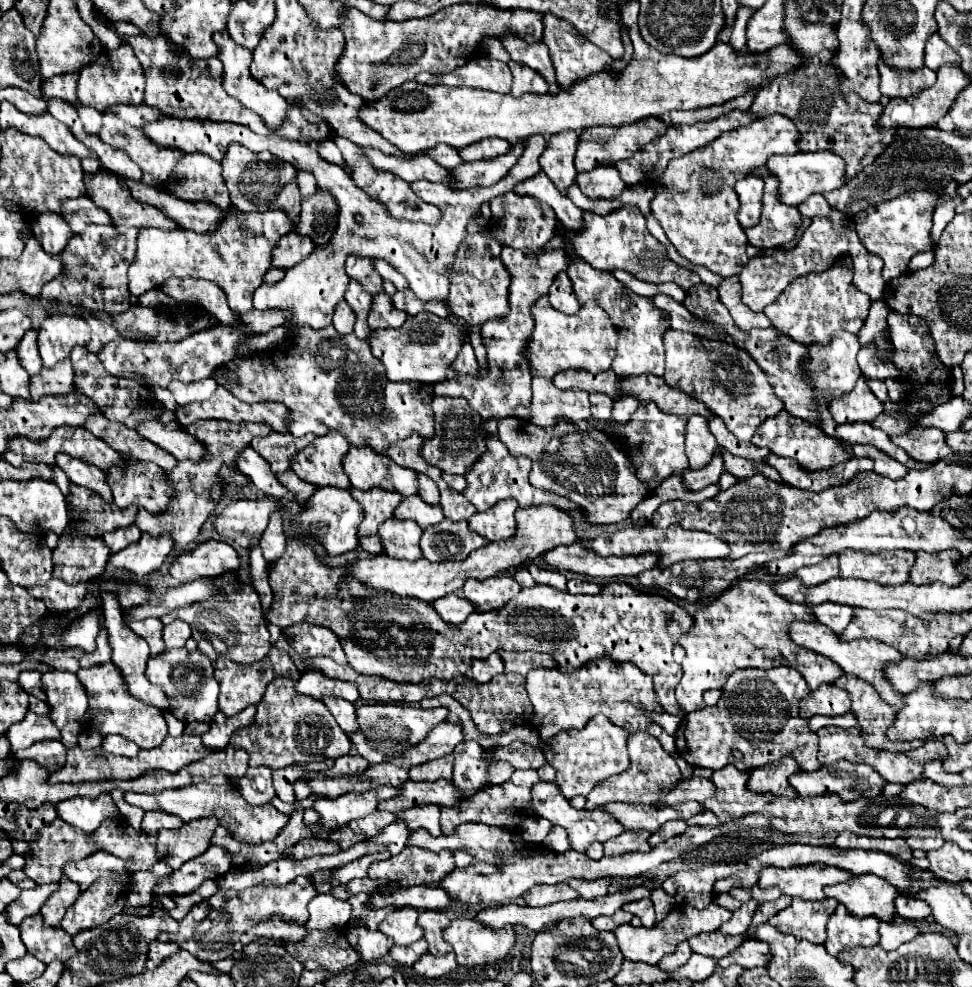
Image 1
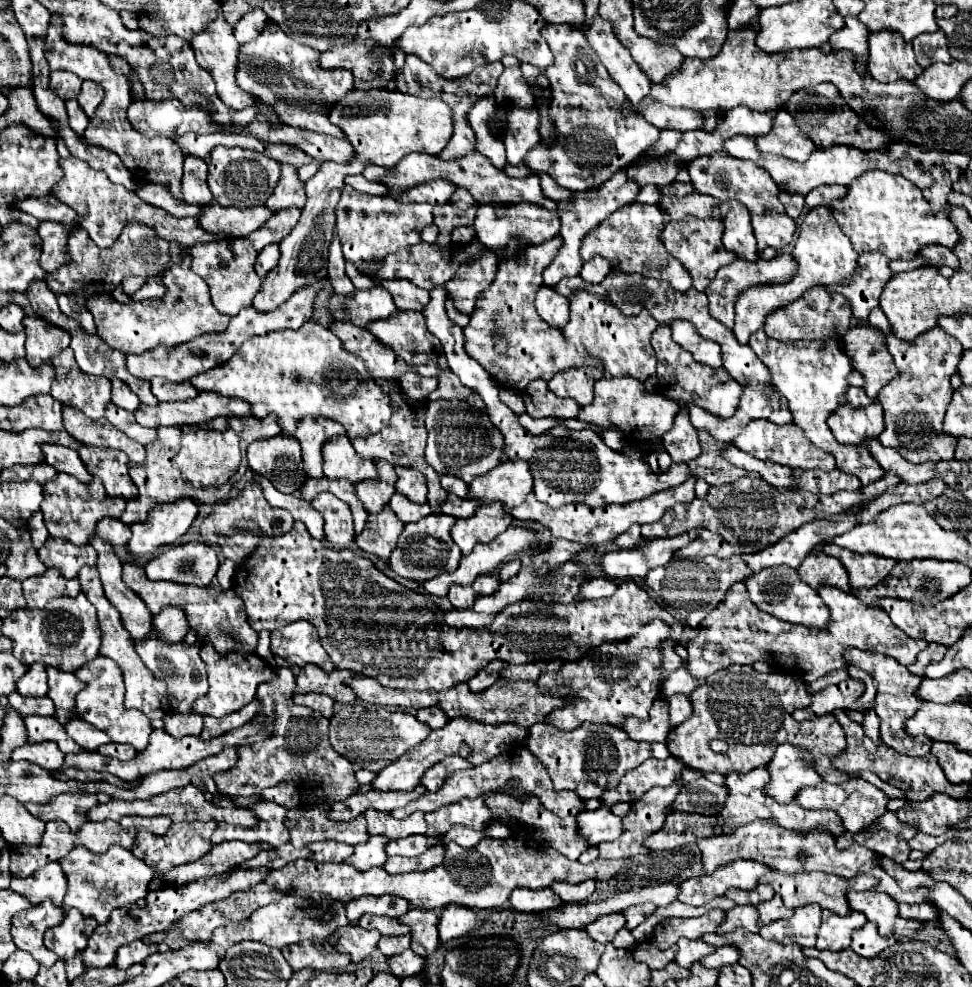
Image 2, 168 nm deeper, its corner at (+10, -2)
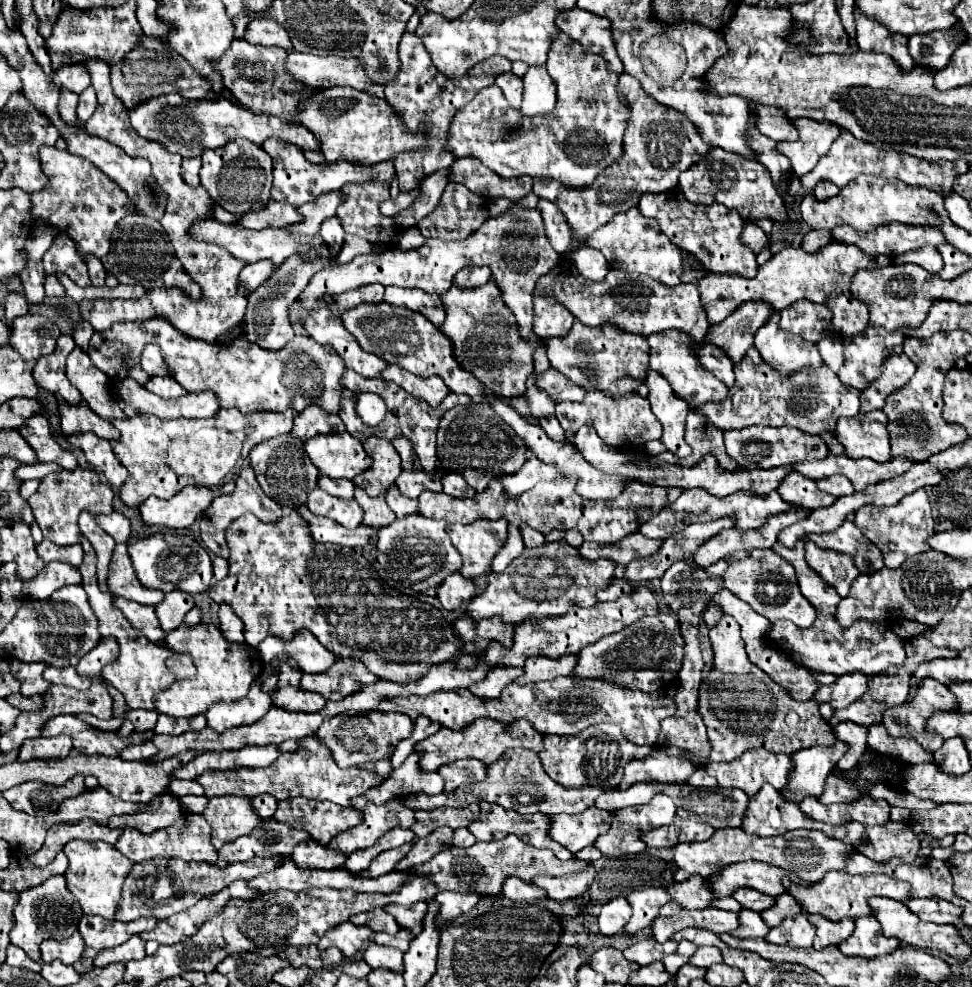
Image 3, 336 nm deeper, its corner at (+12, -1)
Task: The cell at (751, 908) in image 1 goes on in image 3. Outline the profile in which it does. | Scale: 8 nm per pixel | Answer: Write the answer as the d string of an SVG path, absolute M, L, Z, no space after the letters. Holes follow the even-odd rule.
M742 909L738 919L740 919L740 927L736 931L732 931L734 937L740 937L740 939L746 939L746 937L766 937L766 933L770 931L770 927L762 921L760 913L756 913L756 911Z

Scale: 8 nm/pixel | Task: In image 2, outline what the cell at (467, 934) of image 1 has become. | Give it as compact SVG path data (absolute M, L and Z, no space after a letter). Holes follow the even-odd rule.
M450 904L450 908L444 908L438 922L440 942L446 944L454 938L466 938L478 926L478 918L472 916L470 908L458 908L458 904Z

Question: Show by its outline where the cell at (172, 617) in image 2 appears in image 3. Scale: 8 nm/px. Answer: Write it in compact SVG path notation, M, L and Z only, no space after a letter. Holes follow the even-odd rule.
M170 591L170 593L166 593L166 597L156 605L156 615L160 619L162 631L170 633L176 627L180 627L180 623L184 623L184 615L192 607L194 607L192 595L188 595L184 591Z

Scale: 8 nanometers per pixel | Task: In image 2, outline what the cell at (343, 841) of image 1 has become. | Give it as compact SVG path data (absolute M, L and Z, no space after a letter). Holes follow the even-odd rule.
M336 840L312 842L308 844L308 848L312 852L310 860L318 860L318 862L344 862L354 852L354 846Z

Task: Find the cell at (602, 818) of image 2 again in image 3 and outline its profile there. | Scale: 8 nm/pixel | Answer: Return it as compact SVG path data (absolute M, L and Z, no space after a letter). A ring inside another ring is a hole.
M590 807L576 815L560 813L548 819L550 839L558 841L570 853L578 853L586 845L592 845L598 835L604 835L604 831L610 829L610 813L598 807Z

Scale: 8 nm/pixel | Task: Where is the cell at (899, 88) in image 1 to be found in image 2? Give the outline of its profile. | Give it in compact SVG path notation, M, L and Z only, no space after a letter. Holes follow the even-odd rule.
M890 30L872 32L868 44L870 44L868 72L874 80L914 82L918 78L918 72L922 74L922 68L918 68L910 44L906 44L902 36L896 36L896 32Z

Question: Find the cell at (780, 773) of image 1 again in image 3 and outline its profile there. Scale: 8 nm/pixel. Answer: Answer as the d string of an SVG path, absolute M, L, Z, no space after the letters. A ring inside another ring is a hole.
M836 739L830 747L810 747L792 753L794 771L790 773L788 787L782 791L782 795L788 795L788 799L796 799L798 803L808 795L820 795L828 773L846 751L848 743Z

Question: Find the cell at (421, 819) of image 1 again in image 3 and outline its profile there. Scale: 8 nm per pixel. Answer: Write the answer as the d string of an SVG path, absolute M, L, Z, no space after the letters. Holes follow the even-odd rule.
M386 801L382 805L368 803L366 809L362 811L362 823L336 835L332 843L328 843L330 849L340 851L342 855L350 855L356 849L366 849L372 847L386 831L392 827L412 827L414 823L414 811L408 809L402 801Z

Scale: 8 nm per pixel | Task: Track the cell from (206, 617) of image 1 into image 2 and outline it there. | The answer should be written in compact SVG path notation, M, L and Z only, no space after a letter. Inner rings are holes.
M124 564L122 570L122 580L126 582L128 588L132 588L150 608L150 612L156 616L156 612L162 612L166 606L178 606L184 610L186 614L186 622L190 626L190 630L196 632L196 638L200 644L206 644L210 640L210 644L214 646L214 650L224 658L230 652L254 652L256 642L258 642L258 634L250 628L248 618L246 618L246 610L242 600L238 600L238 594L234 592L234 588L228 588L226 592L220 588L200 588L196 584L172 584L172 582L152 582L146 578L144 570L136 564Z

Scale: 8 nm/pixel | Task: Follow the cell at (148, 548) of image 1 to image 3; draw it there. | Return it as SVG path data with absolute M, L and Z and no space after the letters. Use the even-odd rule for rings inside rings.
M184 487L168 501L158 497L148 497L140 505L142 521L146 525L164 525L170 529L190 527L196 521L196 517L222 493L226 493L226 487L220 489Z

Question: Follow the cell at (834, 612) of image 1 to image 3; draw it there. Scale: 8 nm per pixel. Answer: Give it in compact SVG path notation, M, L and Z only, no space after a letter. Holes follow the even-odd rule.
M752 549L752 551L736 551L728 557L712 563L706 567L710 577L720 577L724 583L724 589L746 601L756 613L764 615L770 621L776 619L788 619L796 627L810 627L816 619L816 609L800 595L798 581L794 567L780 559L772 549Z

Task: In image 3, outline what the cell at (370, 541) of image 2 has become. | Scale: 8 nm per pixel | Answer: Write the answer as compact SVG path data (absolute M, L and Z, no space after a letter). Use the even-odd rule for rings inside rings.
M356 487L354 491L354 499L360 503L360 507L364 509L364 525L370 525L370 527L376 527L376 531L388 523L392 523L396 519L396 515L392 515L390 507L386 505L384 501L384 495L378 495L378 497L368 497L364 493L364 489Z

